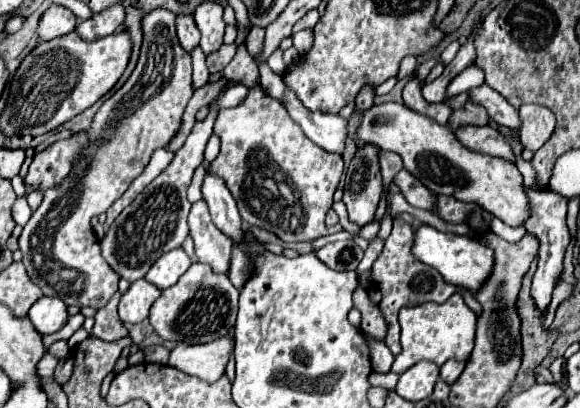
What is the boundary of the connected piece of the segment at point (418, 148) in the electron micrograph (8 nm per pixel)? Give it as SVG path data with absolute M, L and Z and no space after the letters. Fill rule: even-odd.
M382 103L364 113L358 133L366 143L398 153L404 159L404 169L418 177L436 195L452 195L462 203L476 203L510 227L522 227L530 217L530 201L524 193L522 175L516 165L470 151L456 139L448 125L438 125L434 119L416 113L406 105Z

